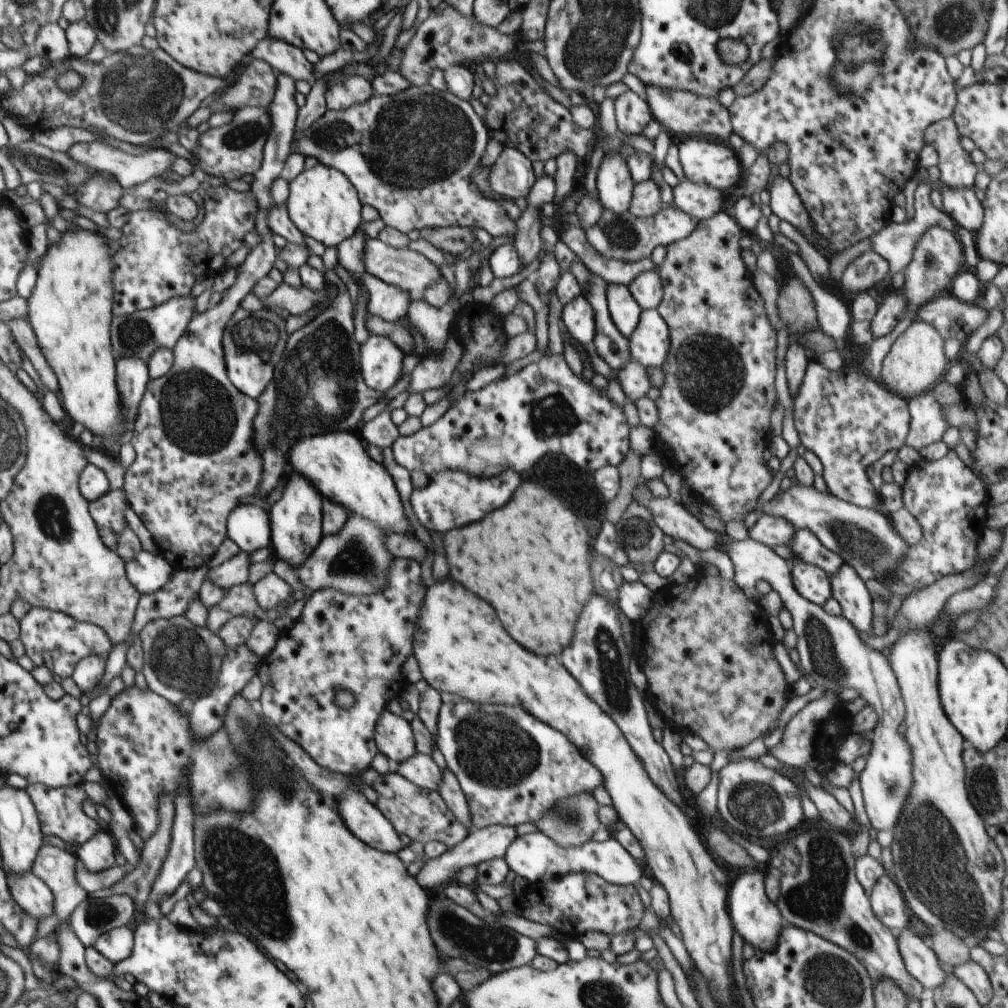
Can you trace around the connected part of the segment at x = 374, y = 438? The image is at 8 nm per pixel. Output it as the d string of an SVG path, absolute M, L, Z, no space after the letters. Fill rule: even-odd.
M389 410L382 411L372 421L360 425L359 436L364 443L381 449L392 446L399 435L399 428L392 422Z

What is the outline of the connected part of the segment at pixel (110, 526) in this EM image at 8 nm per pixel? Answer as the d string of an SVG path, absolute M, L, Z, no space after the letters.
M111 489L99 499L90 502L90 511L95 519L104 542L110 550L116 552L120 536L124 534L126 523L126 508L130 507L125 490Z

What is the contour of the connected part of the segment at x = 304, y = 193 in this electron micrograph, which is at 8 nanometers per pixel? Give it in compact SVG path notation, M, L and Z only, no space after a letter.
M322 163L312 169L304 169L295 180L289 182L286 204L296 228L304 236L311 236L326 247L337 247L364 222L360 213L363 202L359 199L356 187L345 174Z

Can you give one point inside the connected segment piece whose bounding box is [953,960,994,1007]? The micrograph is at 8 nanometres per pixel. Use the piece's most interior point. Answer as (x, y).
(970, 973)

